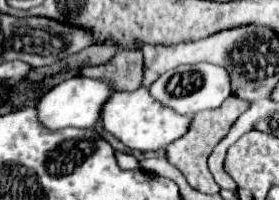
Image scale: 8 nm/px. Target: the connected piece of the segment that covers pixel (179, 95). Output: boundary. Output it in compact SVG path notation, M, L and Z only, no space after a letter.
M194 63L194 65L180 65L172 71L166 71L160 79L150 85L150 93L162 101L162 105L172 107L182 115L194 115L206 109L214 109L222 105L232 95L232 79L226 67L214 63Z

